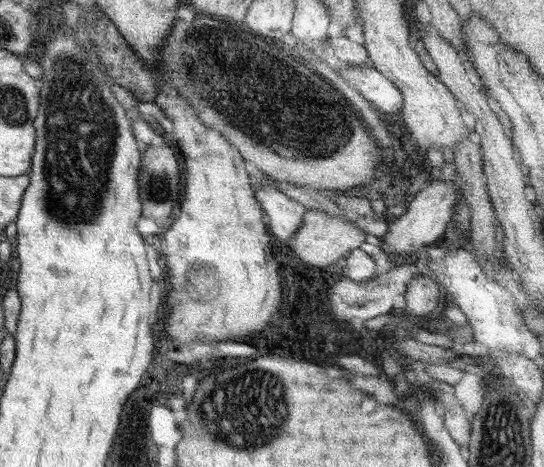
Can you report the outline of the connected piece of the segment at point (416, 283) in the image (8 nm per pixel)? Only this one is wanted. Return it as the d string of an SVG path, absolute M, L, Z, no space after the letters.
M417 274L410 282L405 292L405 301L408 314L412 316L426 316L430 312L438 312L441 308L438 296L440 288L431 274Z

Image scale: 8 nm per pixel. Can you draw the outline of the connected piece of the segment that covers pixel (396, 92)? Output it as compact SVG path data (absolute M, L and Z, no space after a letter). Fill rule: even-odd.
M350 66L342 68L340 74L350 87L362 94L362 98L366 98L381 114L394 114L401 110L403 98L400 89L378 70Z

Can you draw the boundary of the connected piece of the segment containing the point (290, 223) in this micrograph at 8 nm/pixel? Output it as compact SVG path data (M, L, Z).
M259 177L259 184L254 185L256 200L265 212L267 227L280 240L288 240L294 236L302 224L306 207L280 192L272 182Z

